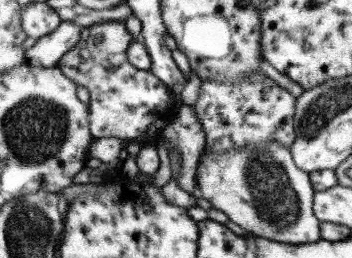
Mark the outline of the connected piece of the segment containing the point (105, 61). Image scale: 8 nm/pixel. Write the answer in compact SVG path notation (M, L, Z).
M124 21L102 22L84 27L81 30L77 43L58 62L58 68L70 77L77 85L86 87L90 93L89 127L95 139L117 137L128 143L144 137L149 129L159 119L170 122L176 114L178 106L170 109L170 89L153 72L146 71L131 65L128 62L127 50L134 42L132 33L127 29Z

